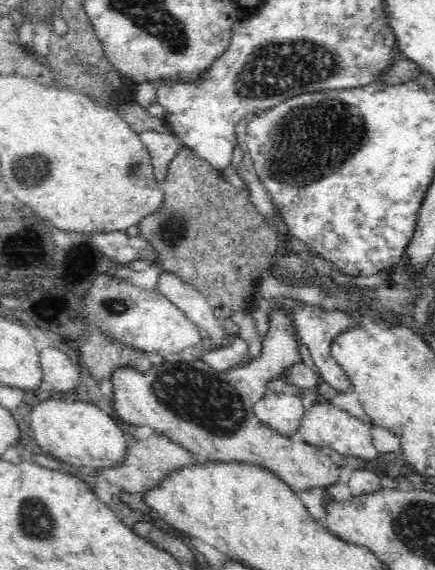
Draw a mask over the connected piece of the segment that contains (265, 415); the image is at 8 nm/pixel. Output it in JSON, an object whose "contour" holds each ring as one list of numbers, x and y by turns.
{"contour":[[287,389,282,393,267,393,254,404,255,416,282,436,292,436,299,431,305,409,302,393]]}

